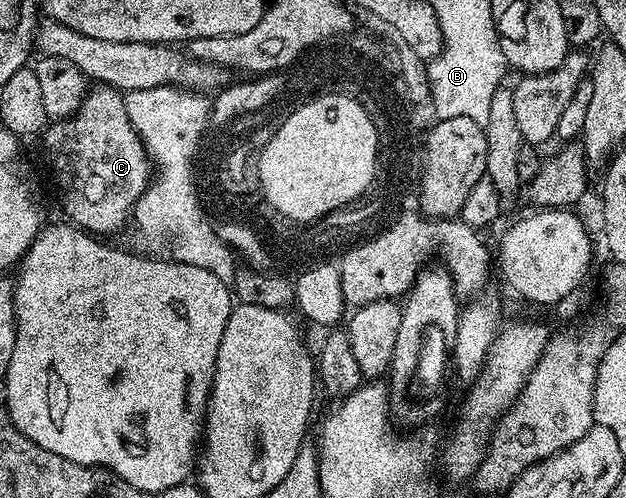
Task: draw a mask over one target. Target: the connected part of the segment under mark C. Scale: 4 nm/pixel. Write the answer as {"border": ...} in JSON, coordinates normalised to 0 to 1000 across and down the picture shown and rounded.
{"border":[[[174,169],[145,175],[117,233],[85,243],[65,281],[110,448],[145,470],[188,466],[209,448],[214,408],[240,376],[243,323],[204,237],[196,187]]]}

